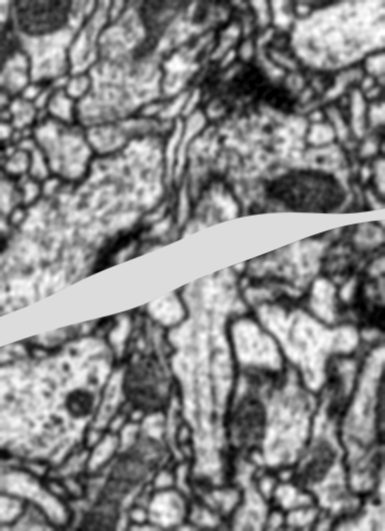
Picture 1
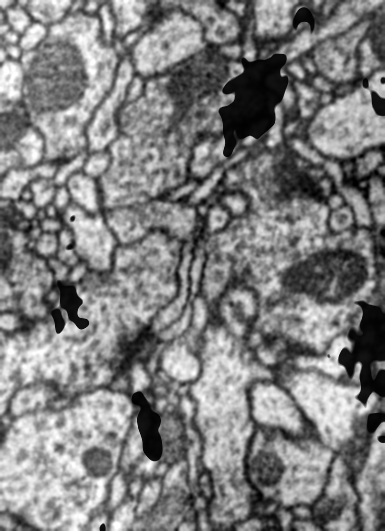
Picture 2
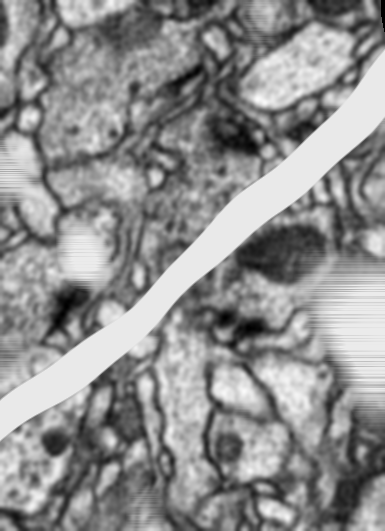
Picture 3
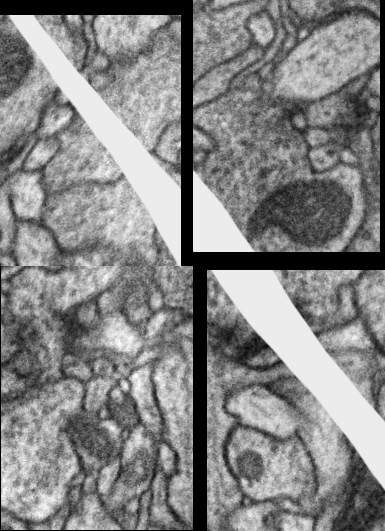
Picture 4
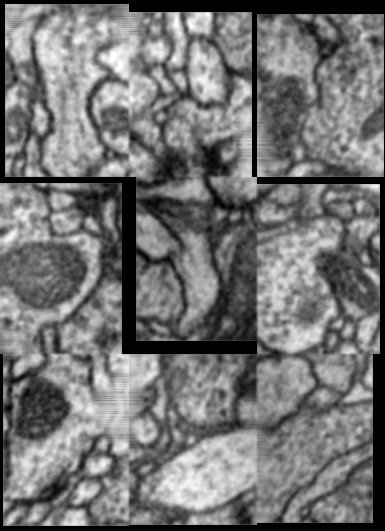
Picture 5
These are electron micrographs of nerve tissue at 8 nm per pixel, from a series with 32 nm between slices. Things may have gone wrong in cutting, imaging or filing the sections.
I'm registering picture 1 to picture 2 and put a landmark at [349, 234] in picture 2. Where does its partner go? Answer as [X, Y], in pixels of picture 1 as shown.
[330, 152]

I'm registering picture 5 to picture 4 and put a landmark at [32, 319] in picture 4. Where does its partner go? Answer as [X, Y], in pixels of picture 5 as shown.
[181, 152]

